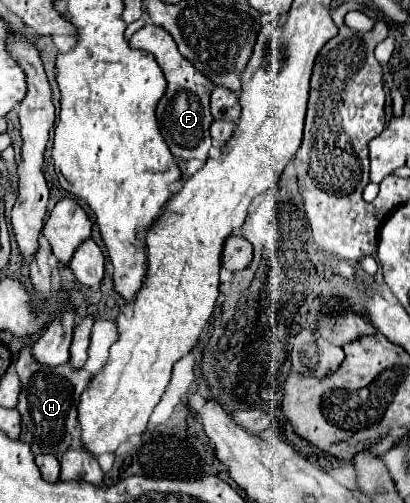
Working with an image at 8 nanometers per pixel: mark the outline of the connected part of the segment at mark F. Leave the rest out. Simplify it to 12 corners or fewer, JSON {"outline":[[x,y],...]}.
{"outline":[[155,25],[129,39],[167,89],[157,113],[171,153],[205,161],[213,83]]}

